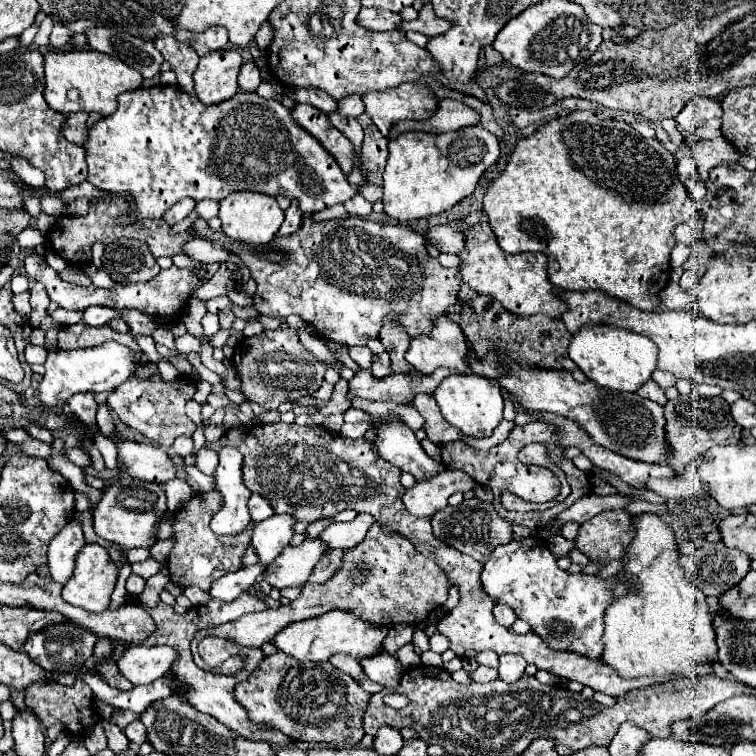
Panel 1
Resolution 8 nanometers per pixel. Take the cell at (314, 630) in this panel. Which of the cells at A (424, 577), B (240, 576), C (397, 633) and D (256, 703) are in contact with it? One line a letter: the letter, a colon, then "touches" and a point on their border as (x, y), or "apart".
A: touches (329, 611)
B: apart
C: touches (384, 638)
D: touches (301, 659)

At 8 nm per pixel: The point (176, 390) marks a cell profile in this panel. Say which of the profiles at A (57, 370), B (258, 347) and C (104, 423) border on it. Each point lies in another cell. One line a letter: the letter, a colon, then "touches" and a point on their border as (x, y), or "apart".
A: touches (120, 384)
B: apart
C: touches (111, 412)

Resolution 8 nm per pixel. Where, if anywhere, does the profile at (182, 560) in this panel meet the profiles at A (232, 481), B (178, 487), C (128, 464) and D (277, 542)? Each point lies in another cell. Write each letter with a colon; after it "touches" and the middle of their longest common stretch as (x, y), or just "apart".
A: touches (216, 513)
B: touches (184, 504)
C: apart
D: touches (251, 533)

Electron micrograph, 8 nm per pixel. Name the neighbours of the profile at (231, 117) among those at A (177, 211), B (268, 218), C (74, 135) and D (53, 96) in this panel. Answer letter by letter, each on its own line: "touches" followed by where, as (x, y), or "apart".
A: touches (178, 201)
B: touches (247, 190)
C: touches (87, 137)
D: touches (117, 99)

